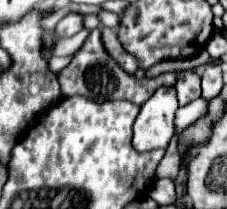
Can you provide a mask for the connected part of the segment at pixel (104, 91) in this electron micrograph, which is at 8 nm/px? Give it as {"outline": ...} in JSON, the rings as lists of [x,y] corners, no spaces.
{"outline":[[[93,28],[87,36],[87,40],[83,42],[83,46],[73,54],[73,60],[57,72],[59,84],[61,84],[61,92],[63,96],[85,96],[93,102],[105,102],[105,100],[127,100],[133,102],[137,106],[141,106],[143,102],[147,102],[153,92],[161,86],[175,86],[177,82],[177,74],[175,72],[167,72],[161,74],[157,78],[135,78],[131,74],[127,74],[125,70],[121,70],[113,58],[107,56],[107,52],[103,50],[103,42],[99,42],[99,28]]]}

